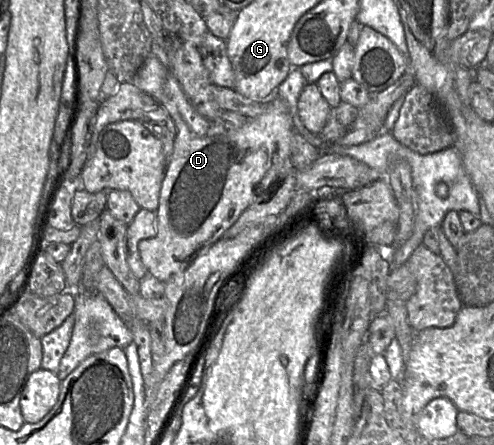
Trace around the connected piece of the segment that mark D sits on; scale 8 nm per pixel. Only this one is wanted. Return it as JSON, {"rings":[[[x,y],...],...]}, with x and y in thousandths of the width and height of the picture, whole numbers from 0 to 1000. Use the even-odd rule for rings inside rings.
{"rings":[[[304,121],[265,187],[310,218],[346,261],[356,310],[328,411],[316,472],[318,526],[281,544],[281,566],[300,616],[336,636],[366,618],[403,569],[443,542],[514,452],[514,425],[551,373],[587,353],[593,265],[563,216],[540,249],[506,265],[490,285],[445,306],[397,303],[340,213],[340,153]]]}

